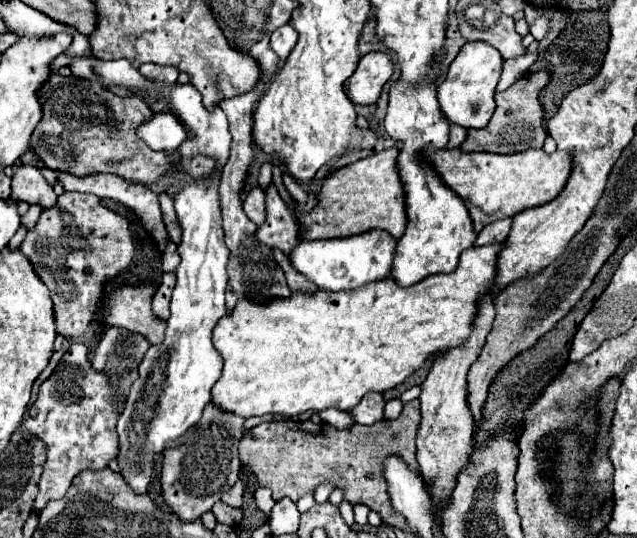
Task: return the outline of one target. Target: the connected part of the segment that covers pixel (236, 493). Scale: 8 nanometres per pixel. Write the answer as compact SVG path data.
M238 481L228 493L222 495L222 501L224 501L226 505L230 505L230 507L242 507L242 491L244 491L244 487L242 487L242 483Z

